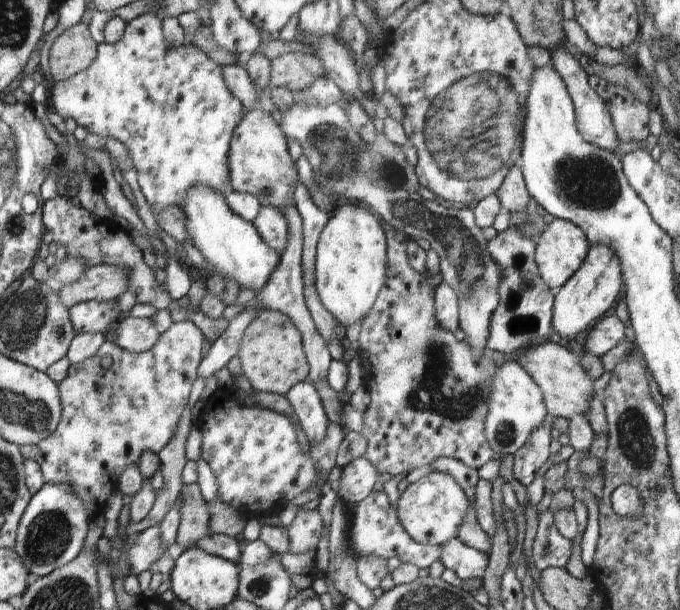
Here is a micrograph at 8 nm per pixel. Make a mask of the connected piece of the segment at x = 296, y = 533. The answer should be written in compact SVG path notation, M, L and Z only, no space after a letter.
M317 509L298 510L292 524L286 527L290 544L288 553L302 556L306 552L312 552L315 555L322 530L323 520Z

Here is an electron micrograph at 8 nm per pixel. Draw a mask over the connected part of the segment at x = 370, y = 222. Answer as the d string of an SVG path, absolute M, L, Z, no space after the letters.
M343 202L329 214L328 224L322 230L316 248L316 292L320 296L320 302L326 311L334 316L338 325L347 327L358 320L362 321L370 312L370 308L373 308L378 292L381 292L386 284L387 248L386 232L380 225L378 216L373 216L356 202L352 204Z

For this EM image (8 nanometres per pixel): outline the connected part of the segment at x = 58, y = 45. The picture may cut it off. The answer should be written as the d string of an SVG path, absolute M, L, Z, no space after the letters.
M84 22L64 30L50 48L52 83L64 81L89 68L96 58L98 46Z

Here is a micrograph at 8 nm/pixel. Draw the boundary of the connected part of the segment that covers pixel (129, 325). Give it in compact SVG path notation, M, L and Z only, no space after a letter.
M127 314L122 316L114 327L118 328L118 338L114 334L113 344L128 352L148 352L162 336L151 318L133 318Z

